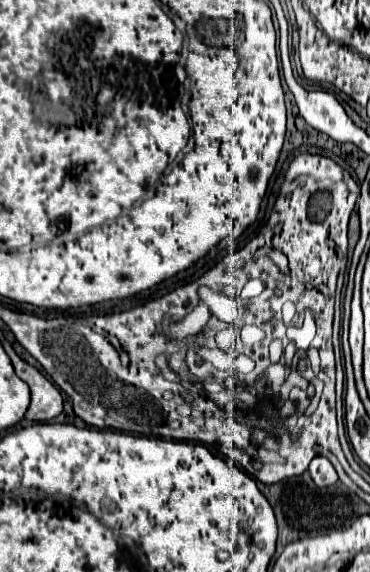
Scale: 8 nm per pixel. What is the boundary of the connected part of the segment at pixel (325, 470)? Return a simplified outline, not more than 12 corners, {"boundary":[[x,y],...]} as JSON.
{"boundary":[[328,458],[310,462],[310,476],[316,486],[332,486],[338,474]]}

